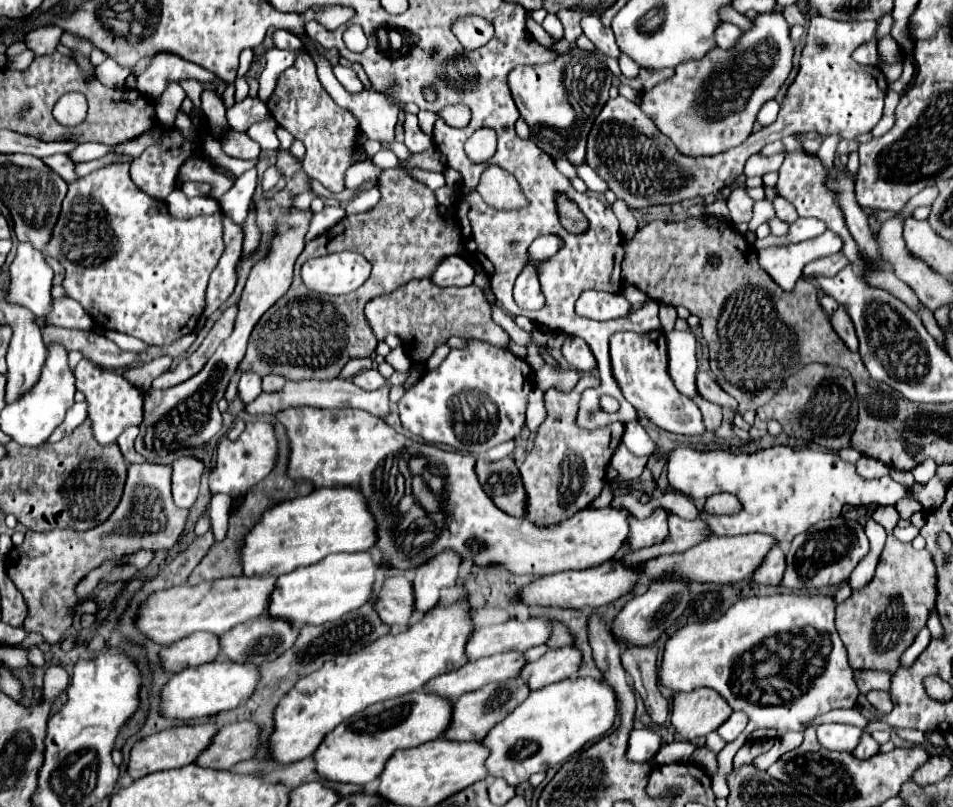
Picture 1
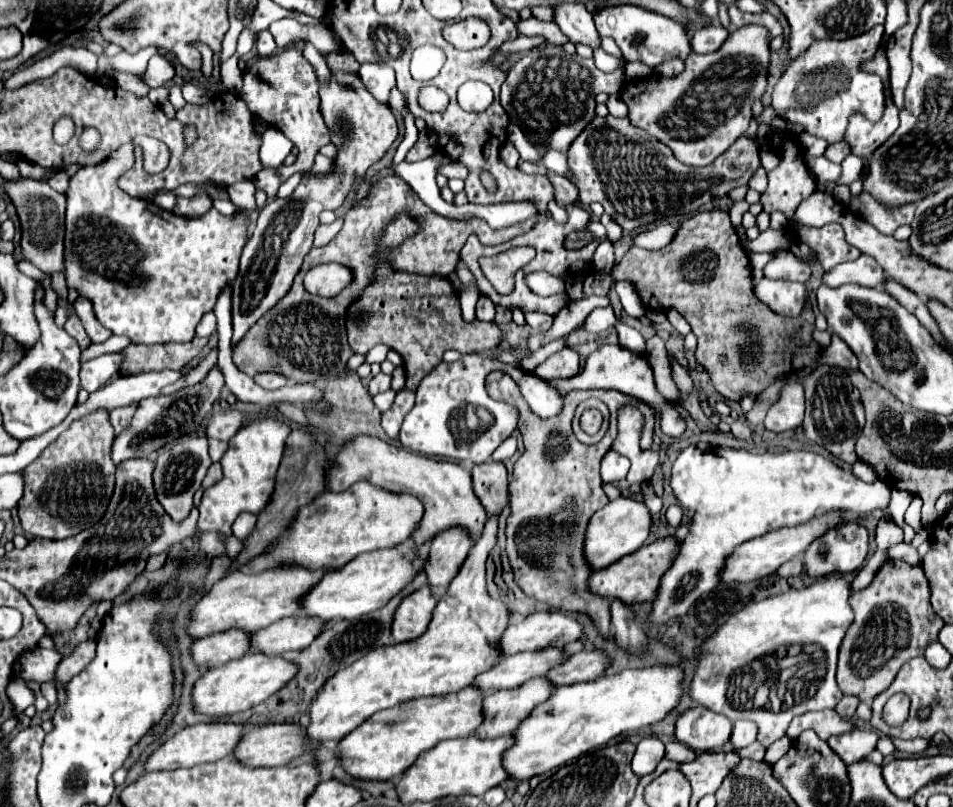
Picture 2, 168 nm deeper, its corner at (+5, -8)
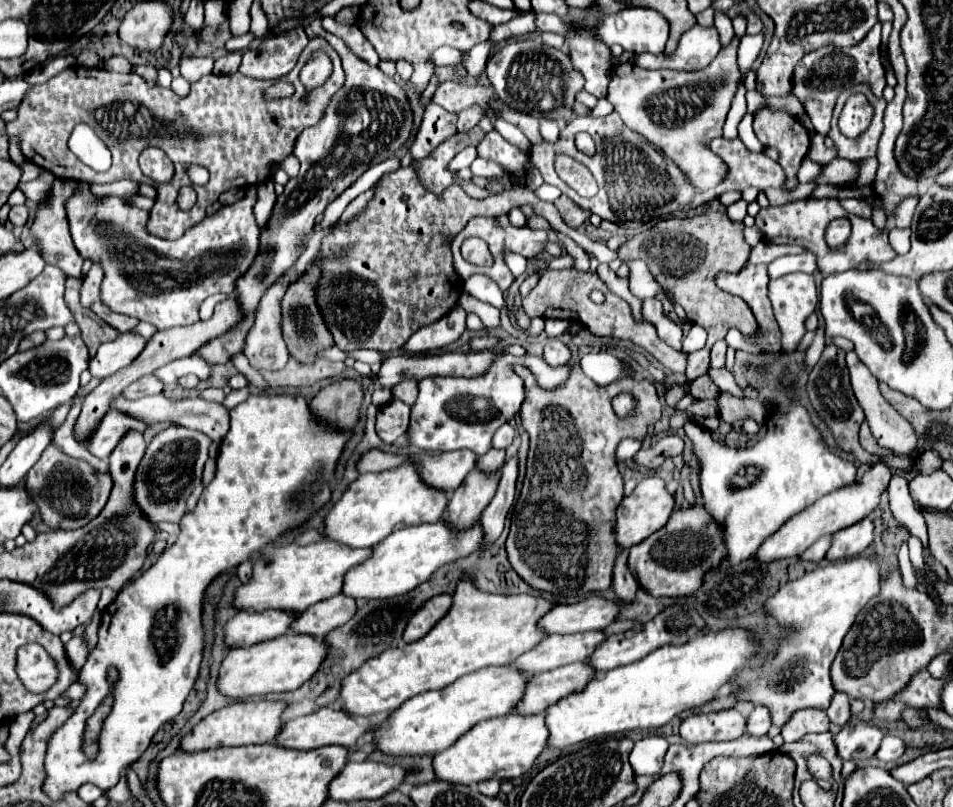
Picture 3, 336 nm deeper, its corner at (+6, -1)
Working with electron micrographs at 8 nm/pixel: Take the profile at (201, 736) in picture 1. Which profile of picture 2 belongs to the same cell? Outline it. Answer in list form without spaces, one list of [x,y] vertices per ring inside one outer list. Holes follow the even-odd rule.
[[[220,721],[198,723],[198,725],[192,725],[192,727],[180,729],[174,737],[170,737],[156,751],[152,751],[152,755],[144,763],[144,771],[146,773],[170,771],[170,769],[180,769],[180,767],[194,767],[194,765],[200,765],[200,763],[214,763],[214,761],[224,759],[226,755],[232,753],[232,747],[238,743],[240,735],[242,735],[240,725],[220,723]]]

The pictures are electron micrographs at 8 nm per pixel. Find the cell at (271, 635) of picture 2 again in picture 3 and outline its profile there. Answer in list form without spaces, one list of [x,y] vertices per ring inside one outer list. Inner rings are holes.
[[[339,594],[329,600],[321,600],[317,604],[313,604],[313,608],[307,608],[299,616],[295,616],[291,630],[323,638],[331,630],[335,630],[341,624],[345,624],[347,620],[351,620],[355,610],[357,610],[357,600],[353,600],[345,594]]]

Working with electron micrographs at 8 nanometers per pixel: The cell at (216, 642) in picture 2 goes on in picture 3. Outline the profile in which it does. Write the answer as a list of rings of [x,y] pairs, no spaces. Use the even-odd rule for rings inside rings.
[[[273,608],[263,612],[243,610],[227,622],[225,644],[229,648],[239,648],[253,642],[277,638],[291,628],[293,616],[295,616],[293,612],[283,612]]]

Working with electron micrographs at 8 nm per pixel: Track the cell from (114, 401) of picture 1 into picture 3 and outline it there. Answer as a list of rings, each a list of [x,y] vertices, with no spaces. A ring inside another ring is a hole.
[[[123,332],[115,340],[101,344],[97,350],[97,356],[91,358],[91,364],[89,364],[93,378],[103,380],[115,374],[117,370],[129,366],[143,352],[145,344],[147,340],[137,332]]]

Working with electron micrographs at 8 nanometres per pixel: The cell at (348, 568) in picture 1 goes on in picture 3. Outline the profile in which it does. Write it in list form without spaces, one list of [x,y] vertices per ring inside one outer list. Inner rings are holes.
[[[445,520],[433,522],[433,524],[421,524],[421,526],[409,526],[393,532],[387,536],[381,544],[373,546],[373,556],[365,560],[365,564],[359,564],[357,568],[349,570],[349,576],[345,576],[345,596],[369,598],[369,600],[383,600],[389,596],[399,596],[405,592],[411,592],[417,584],[427,582],[435,570],[439,570],[445,564],[451,564],[459,558],[465,558],[473,552],[479,552],[485,542],[481,522],[473,524],[467,530],[453,530]]]

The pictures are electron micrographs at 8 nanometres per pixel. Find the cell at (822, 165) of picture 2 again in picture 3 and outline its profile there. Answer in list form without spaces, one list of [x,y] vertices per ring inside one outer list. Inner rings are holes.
[[[805,158],[805,160],[801,162],[801,166],[799,166],[797,180],[799,180],[799,182],[809,182],[809,180],[813,180],[813,178],[817,176],[817,172],[821,172],[821,168],[823,168],[823,164],[817,164],[817,162]]]

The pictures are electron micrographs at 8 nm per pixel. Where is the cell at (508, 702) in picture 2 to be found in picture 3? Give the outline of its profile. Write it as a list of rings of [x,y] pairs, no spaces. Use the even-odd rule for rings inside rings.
[[[575,662],[537,674],[529,680],[525,700],[521,702],[521,708],[517,708],[517,714],[543,714],[557,700],[581,692],[593,678],[595,670],[587,662]]]

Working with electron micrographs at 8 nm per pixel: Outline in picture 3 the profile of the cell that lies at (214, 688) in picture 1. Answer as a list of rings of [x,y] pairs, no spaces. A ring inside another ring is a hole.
[[[283,634],[273,640],[251,644],[249,648],[233,648],[221,664],[217,686],[221,694],[233,698],[249,698],[269,692],[289,692],[305,684],[321,666],[329,652],[329,644],[323,638],[307,634]]]

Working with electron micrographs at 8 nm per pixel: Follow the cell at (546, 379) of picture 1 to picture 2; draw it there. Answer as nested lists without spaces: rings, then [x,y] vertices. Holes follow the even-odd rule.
[[[600,345],[588,357],[582,373],[578,373],[576,377],[564,379],[564,381],[550,381],[550,385],[554,385],[562,395],[568,391],[574,391],[574,389],[614,389],[614,391],[620,391],[620,393],[630,395],[630,397],[646,403],[648,407],[652,407],[660,415],[660,429],[664,435],[682,437],[686,431],[686,421],[680,417],[678,409],[666,397],[662,397],[658,393],[648,357],[642,353],[634,353],[630,349],[624,349],[620,345]]]

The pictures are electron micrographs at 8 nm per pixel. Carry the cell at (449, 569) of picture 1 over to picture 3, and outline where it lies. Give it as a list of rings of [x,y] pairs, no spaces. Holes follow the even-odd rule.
[[[475,468],[469,476],[461,482],[461,486],[453,492],[443,520],[449,522],[457,530],[469,528],[473,522],[479,520],[481,512],[493,498],[497,484],[501,478],[501,470],[497,472],[483,472]]]

